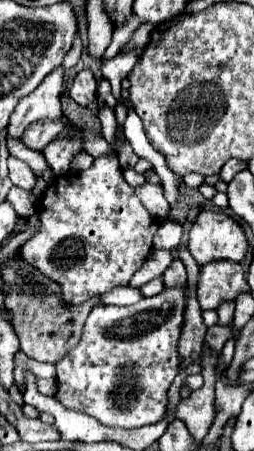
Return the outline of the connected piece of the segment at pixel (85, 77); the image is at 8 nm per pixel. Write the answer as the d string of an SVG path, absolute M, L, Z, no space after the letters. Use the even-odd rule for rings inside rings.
M82 69L76 73L72 87L70 87L70 97L84 107L90 107L92 103L98 101L98 83L92 71Z

